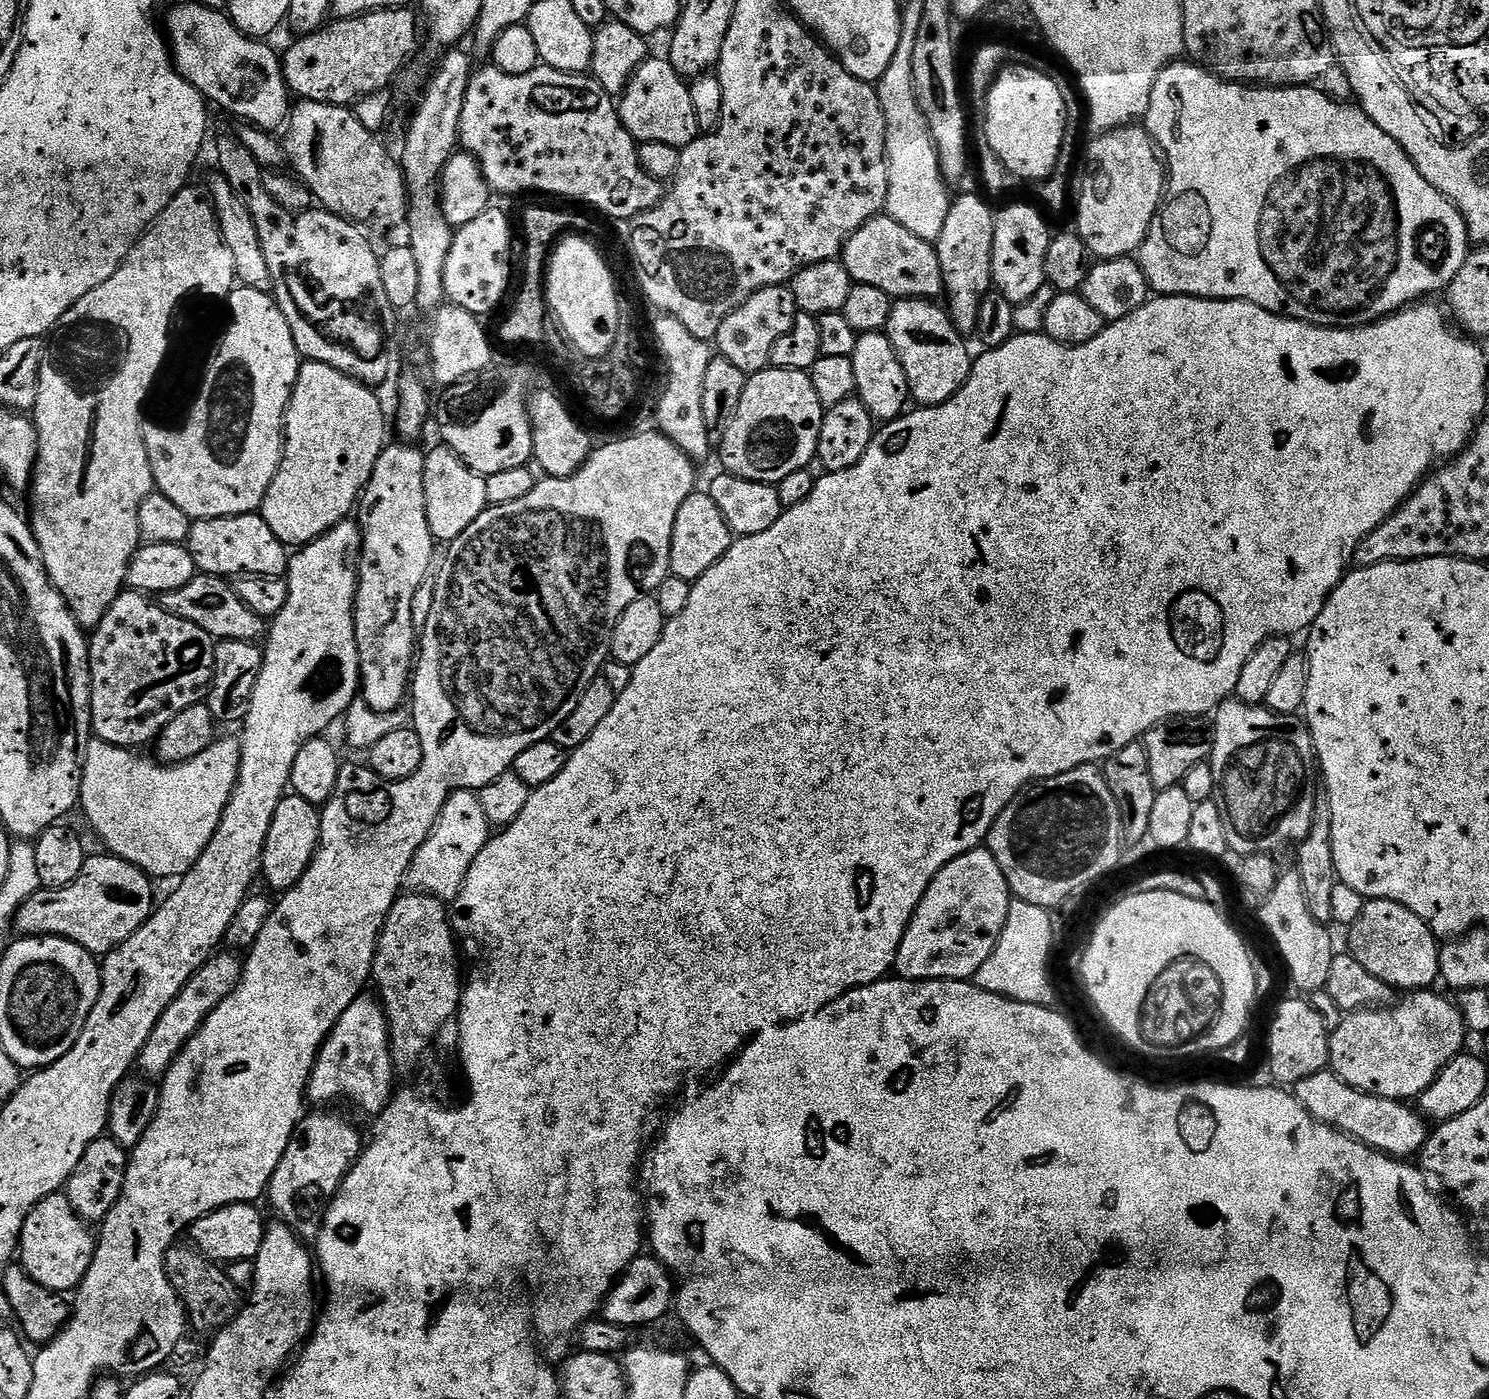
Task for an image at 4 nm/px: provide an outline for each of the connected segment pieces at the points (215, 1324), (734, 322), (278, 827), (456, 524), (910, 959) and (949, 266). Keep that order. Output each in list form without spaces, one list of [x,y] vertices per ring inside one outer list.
[[[177,1243],[164,1255],[166,1274],[186,1309],[187,1323],[191,1327],[193,1324],[200,1332],[215,1334],[239,1314],[242,1307],[242,1292],[217,1261],[205,1256],[199,1248],[185,1244]]]
[[[770,286],[750,294],[738,310],[730,310],[726,318],[722,318],[722,326],[718,326],[718,334],[714,348],[719,355],[726,357],[738,370],[745,374],[763,372],[770,365],[770,350],[794,326],[797,314],[796,299],[788,286]]]
[[[295,794],[285,795],[278,806],[278,810],[274,810],[274,818],[270,822],[270,834],[266,834],[266,846],[260,859],[260,867],[262,880],[265,880],[270,887],[277,888],[277,893],[287,892],[289,888],[298,883],[302,874],[306,874],[306,870],[320,846],[320,814],[321,809],[317,805],[306,802],[301,796]]]
[[[439,446],[424,458],[424,485],[426,486],[426,522],[430,522],[433,541],[451,542],[464,533],[489,507],[486,498],[486,479],[478,475],[458,453],[447,446]]]
[[[987,847],[954,858],[930,882],[898,946],[894,972],[902,980],[967,980],[990,958],[1013,902],[1006,874]]]
[[[983,195],[980,196],[960,196],[957,200],[955,197],[949,203],[942,234],[934,241],[938,262],[942,266],[943,295],[948,296],[946,311],[952,317],[952,324],[965,338],[975,333],[978,326],[978,310],[985,296],[994,288],[992,251],[994,250],[996,218],[994,208],[983,200],[985,199]]]

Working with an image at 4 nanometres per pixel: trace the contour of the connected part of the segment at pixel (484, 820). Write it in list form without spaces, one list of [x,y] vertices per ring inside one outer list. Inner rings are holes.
[[[472,790],[453,792],[434,830],[426,838],[426,842],[422,842],[418,854],[414,854],[406,877],[407,887],[413,892],[436,896],[445,902],[455,900],[466,882],[466,874],[470,874],[470,866],[474,866],[474,858],[482,854],[482,846],[489,842],[488,830],[490,823],[479,795]]]

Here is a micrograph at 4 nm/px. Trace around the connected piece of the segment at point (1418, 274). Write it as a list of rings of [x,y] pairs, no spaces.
[[[1173,62],[1167,64],[1158,74],[1158,82],[1154,82],[1154,90],[1150,94],[1150,106],[1146,110],[1144,117],[1142,117],[1142,124],[1143,127],[1147,128],[1152,139],[1155,140],[1157,149],[1159,149],[1163,159],[1166,161],[1164,199],[1160,209],[1156,211],[1156,216],[1148,228],[1146,238],[1141,244],[1138,253],[1140,265],[1148,279],[1148,287],[1153,293],[1162,296],[1193,296],[1205,300],[1245,300],[1251,304],[1262,306],[1262,310],[1270,310],[1279,316],[1289,316],[1292,320],[1301,320],[1307,324],[1317,324],[1323,328],[1360,328],[1363,324],[1375,324],[1376,321],[1383,320],[1384,317],[1392,315],[1393,312],[1398,312],[1400,309],[1423,301],[1425,298],[1435,297],[1432,296],[1435,292],[1443,293],[1447,289],[1448,283],[1454,278],[1454,274],[1458,274],[1458,270],[1462,270],[1462,266],[1466,262],[1470,251],[1470,241],[1468,238],[1468,224],[1464,221],[1463,214],[1438,190],[1434,190],[1434,186],[1430,186],[1430,182],[1426,182],[1426,178],[1422,178],[1422,174],[1414,166],[1414,162],[1408,157],[1406,150],[1402,150],[1402,146],[1398,146],[1398,142],[1394,142],[1394,138],[1390,138],[1390,134],[1386,134],[1386,130],[1378,130],[1378,126],[1374,126],[1372,119],[1359,106],[1352,102],[1332,100],[1327,94],[1321,92],[1319,87],[1273,88],[1271,86],[1249,86],[1243,82],[1222,80],[1219,76],[1209,72],[1206,68],[1200,67],[1195,62]]]

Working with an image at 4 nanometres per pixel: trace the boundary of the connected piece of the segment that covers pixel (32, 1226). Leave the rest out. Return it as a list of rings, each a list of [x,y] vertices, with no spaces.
[[[67,1195],[47,1196],[30,1210],[20,1231],[18,1260],[30,1278],[57,1294],[72,1294],[80,1287],[92,1265],[97,1237],[72,1209]]]

